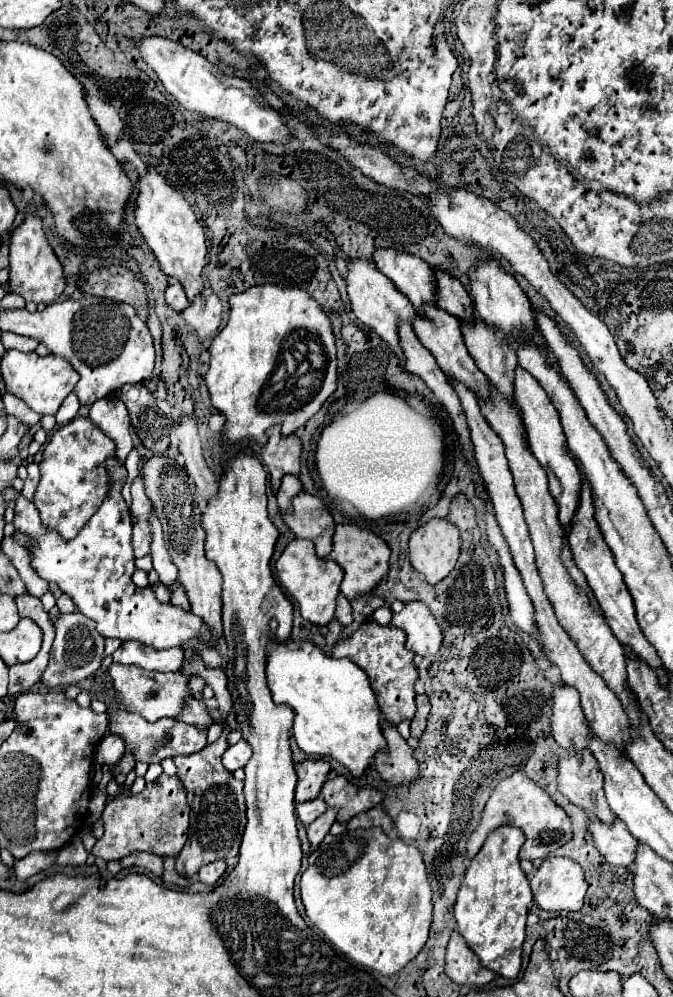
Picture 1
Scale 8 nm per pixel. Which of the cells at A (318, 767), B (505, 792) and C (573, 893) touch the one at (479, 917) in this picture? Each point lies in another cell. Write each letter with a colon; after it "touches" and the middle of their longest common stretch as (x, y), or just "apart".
A: apart
B: touches (498, 828)
C: touches (531, 890)

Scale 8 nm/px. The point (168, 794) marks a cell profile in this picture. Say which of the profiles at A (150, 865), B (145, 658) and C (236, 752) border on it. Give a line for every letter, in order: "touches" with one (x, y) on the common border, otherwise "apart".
A: touches (142, 851)
B: apart
C: apart

